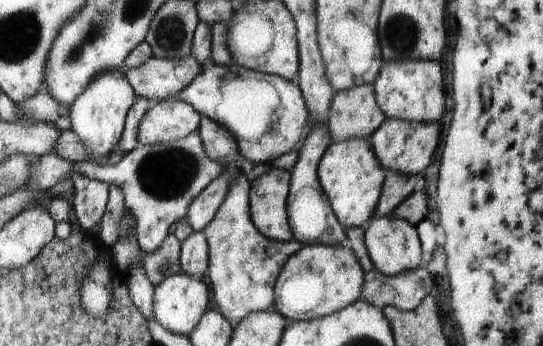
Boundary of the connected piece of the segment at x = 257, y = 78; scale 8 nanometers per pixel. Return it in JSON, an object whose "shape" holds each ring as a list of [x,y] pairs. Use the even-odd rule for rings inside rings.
{"shape":[[[208,63],[203,72],[179,92],[177,99],[189,102],[200,115],[217,121],[236,138],[240,156],[253,164],[269,164],[291,152],[308,133],[308,110],[300,88],[277,75],[260,73],[230,64]]]}

